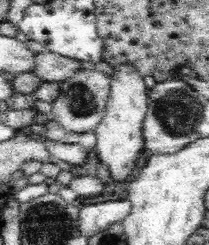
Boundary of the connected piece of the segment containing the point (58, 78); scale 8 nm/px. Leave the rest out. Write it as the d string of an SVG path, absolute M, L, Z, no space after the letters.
M46 49L35 54L34 73L43 82L63 82L79 71L81 63Z

